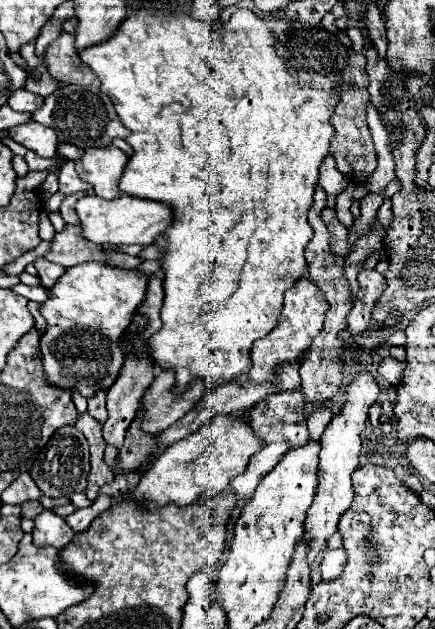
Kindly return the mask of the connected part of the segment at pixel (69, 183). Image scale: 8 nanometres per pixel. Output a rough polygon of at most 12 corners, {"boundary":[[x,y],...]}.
{"boundary":[[72,162],[58,172],[60,192],[90,192],[90,184],[80,180]]}

